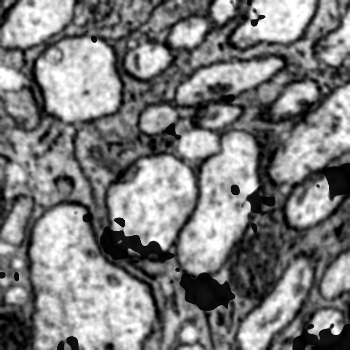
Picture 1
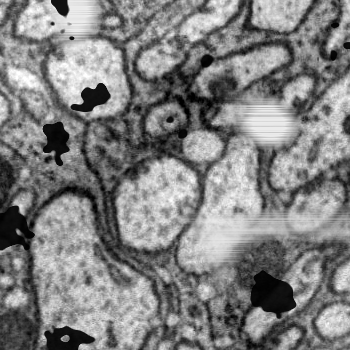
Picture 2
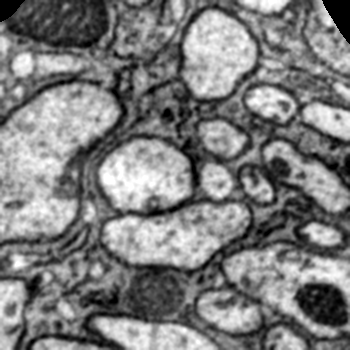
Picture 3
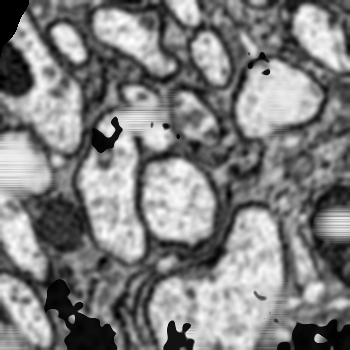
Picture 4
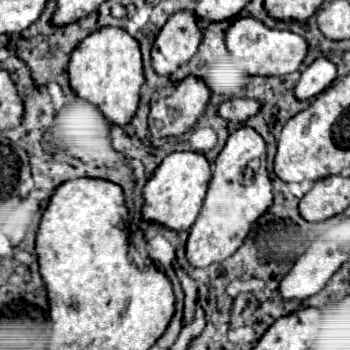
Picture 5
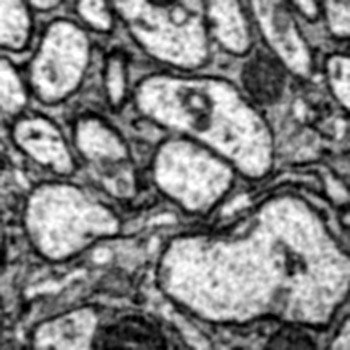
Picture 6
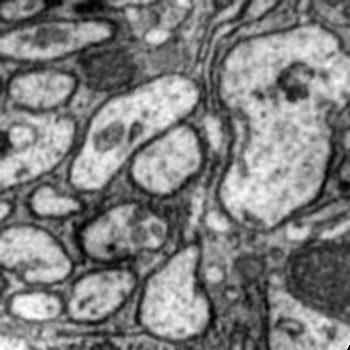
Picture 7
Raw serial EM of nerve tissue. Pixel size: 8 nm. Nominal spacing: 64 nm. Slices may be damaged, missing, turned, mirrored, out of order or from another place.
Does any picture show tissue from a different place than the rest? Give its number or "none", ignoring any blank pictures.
none

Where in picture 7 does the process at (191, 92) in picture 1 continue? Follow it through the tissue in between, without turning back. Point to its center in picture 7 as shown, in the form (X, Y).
(22, 249)

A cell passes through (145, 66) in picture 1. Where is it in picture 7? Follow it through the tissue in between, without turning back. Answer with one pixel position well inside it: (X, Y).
(95, 295)

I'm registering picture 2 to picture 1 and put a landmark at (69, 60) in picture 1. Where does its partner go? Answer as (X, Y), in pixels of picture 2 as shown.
(73, 61)

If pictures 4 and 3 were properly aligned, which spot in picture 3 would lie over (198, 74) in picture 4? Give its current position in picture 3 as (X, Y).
(265, 123)

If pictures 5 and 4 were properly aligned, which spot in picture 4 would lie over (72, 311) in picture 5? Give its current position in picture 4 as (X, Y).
(234, 333)

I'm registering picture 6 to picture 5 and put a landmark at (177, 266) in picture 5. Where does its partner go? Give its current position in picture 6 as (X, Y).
(263, 193)

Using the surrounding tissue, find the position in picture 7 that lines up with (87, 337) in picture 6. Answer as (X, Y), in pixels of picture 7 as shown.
(303, 307)

